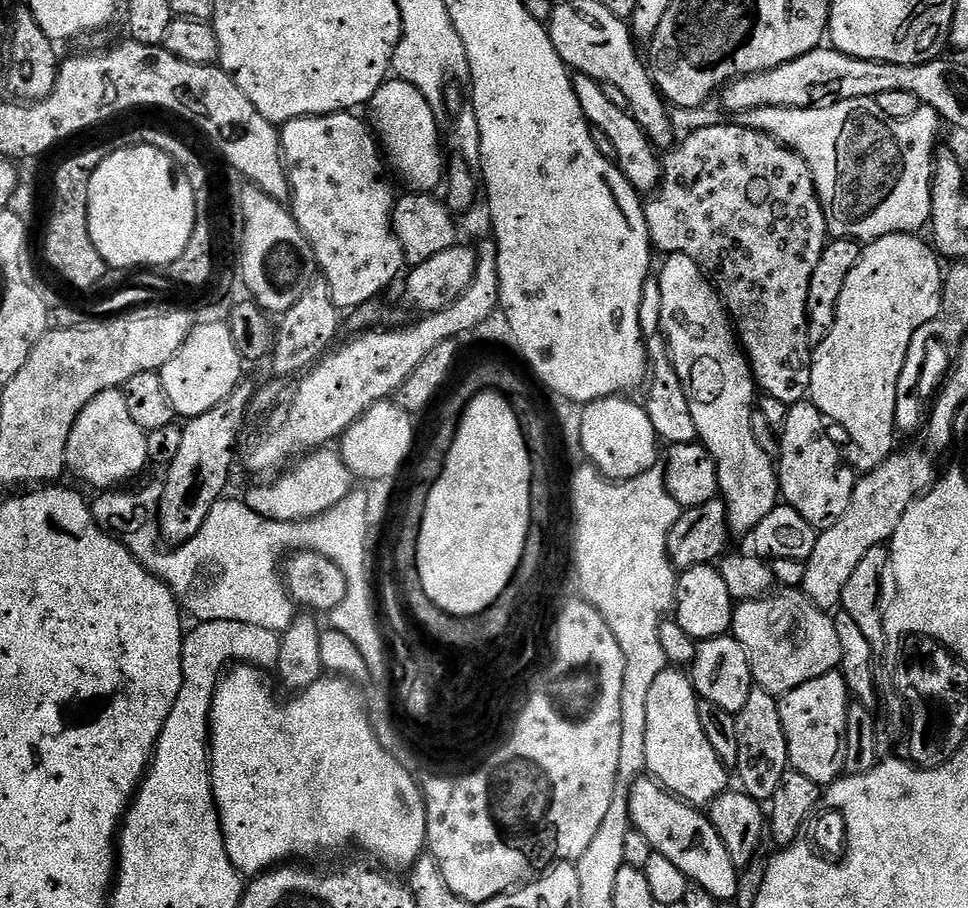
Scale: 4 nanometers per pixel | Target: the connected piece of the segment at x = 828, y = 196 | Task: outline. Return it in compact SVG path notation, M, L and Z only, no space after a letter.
M850 98L849 100L837 100L829 102L823 106L815 108L755 108L749 112L738 112L734 116L735 123L741 124L743 128L753 128L759 132L764 132L768 136L773 136L779 144L785 144L787 148L798 153L805 164L808 165L812 181L816 187L816 197L820 199L820 205L826 218L829 237L837 240L854 240L857 242L871 242L883 236L893 236L899 232L909 234L919 233L920 227L927 225L932 219L932 162L936 155L940 136L942 121L938 113L933 108L921 107L910 118L886 118L882 110L878 110L875 99Z

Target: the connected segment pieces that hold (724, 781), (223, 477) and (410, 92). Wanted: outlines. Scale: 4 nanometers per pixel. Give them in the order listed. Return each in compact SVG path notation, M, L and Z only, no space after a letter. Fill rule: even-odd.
M676 666L665 668L662 674L658 674L658 678L654 678L652 689L646 698L646 769L651 779L655 780L661 788L693 806L707 806L730 788L729 769L718 758L714 746L710 746L710 738L706 738L706 730L702 730L702 722L698 722L700 702L691 675Z
M241 382L236 389L218 406L206 410L206 414L191 417L182 427L182 447L174 462L167 465L168 477L162 480L164 493L160 503L160 538L165 545L179 546L190 542L206 514L225 495L228 488L228 475L232 472L232 451L236 448L236 439L244 426L248 407L253 407L257 385Z
M389 78L385 80L384 85L374 94L370 105L370 111L372 111L372 120L370 119L371 127L374 129L375 135L378 137L379 143L382 145L383 155L386 157L387 163L392 164L396 167L396 172L409 184L411 191L416 194L432 194L437 190L436 187L441 187L442 181L446 176L446 156L440 153L440 128L436 125L436 115L437 113L433 110L431 106L426 102L426 98L422 98L422 94L418 90L414 90L414 86L410 86L410 82L405 80L398 80L395 78Z

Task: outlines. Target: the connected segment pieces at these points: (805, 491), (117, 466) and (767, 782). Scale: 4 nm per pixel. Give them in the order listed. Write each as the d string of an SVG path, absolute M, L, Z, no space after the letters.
M805 398L798 403L791 405L787 409L788 417L784 420L784 429L778 432L778 479L780 482L780 496L783 503L788 504L794 510L798 510L798 514L802 514L802 518L806 518L806 522L810 522L813 528L820 530L825 526L834 523L838 517L846 510L846 506L850 506L850 498L852 497L852 487L856 485L857 477L855 475L848 476L846 469L840 465L840 452L836 449L836 444L832 441L832 436L828 433L829 425L824 419L824 415L812 405L811 399Z
M106 390L98 394L98 398L78 414L78 422L74 422L70 442L66 442L67 471L95 490L112 490L127 485L124 484L127 480L134 479L143 468L149 467L147 437L148 433L130 415L123 391Z
M754 694L746 698L746 706L742 706L742 710L735 713L735 717L738 758L734 772L740 775L739 787L750 798L761 802L771 801L774 790L778 790L778 782L782 782L782 778L790 770L786 734L782 730L777 697Z

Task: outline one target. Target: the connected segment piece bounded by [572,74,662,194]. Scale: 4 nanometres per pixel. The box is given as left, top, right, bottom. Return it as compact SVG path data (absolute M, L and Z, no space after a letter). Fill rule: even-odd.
M576 74L573 75L572 85L574 86L574 94L578 94L578 102L582 106L582 114L589 124L593 128L602 130L602 134L606 134L606 138L610 138L610 143L614 146L614 154L616 155L614 163L626 178L626 182L630 182L630 186L634 186L636 191L641 194L655 192L660 187L662 160L652 141L642 130L642 126L638 126L638 122L632 117L631 112L618 106L613 106L607 100L604 93L604 85L600 81L589 76Z

